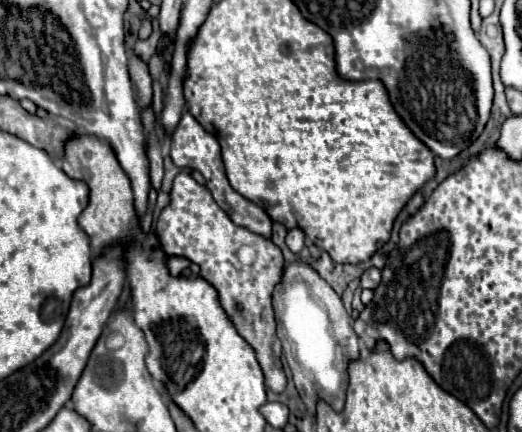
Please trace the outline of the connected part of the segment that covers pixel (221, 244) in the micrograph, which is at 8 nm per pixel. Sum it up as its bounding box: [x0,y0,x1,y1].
[156,173,286,393]

